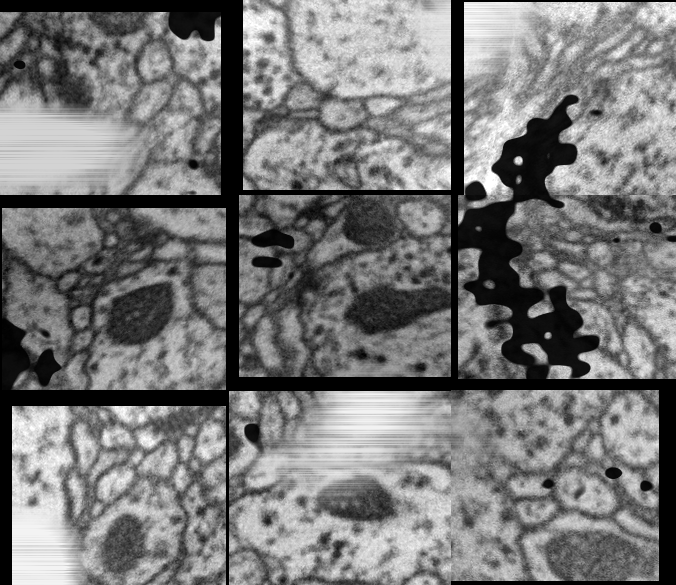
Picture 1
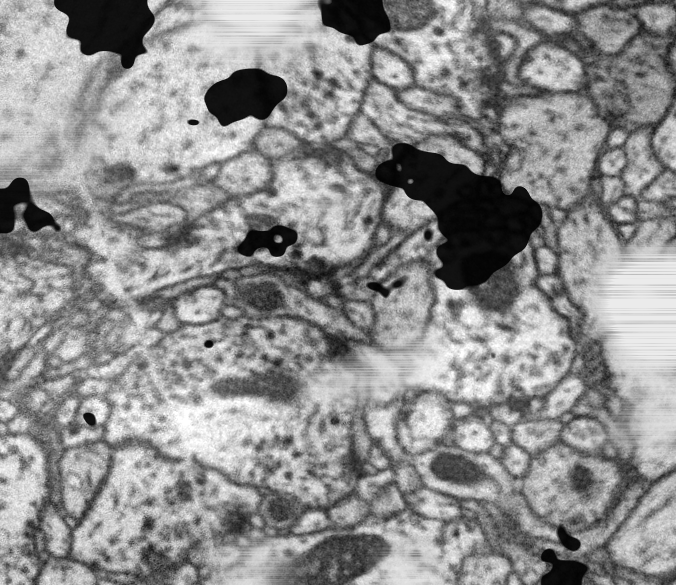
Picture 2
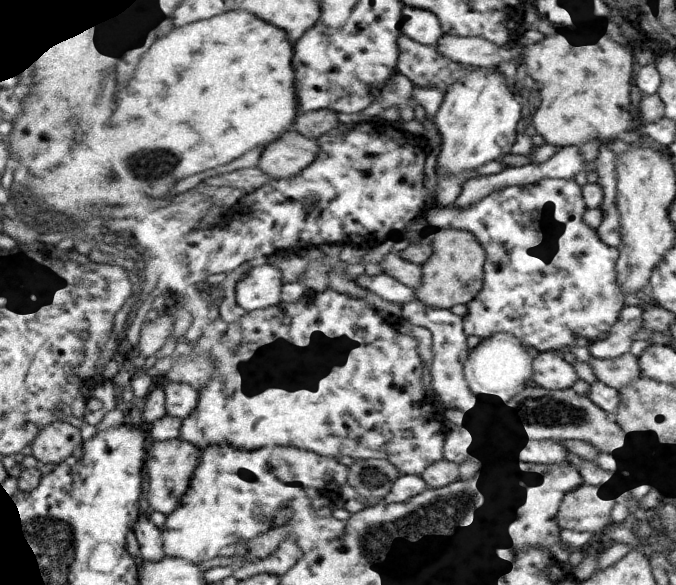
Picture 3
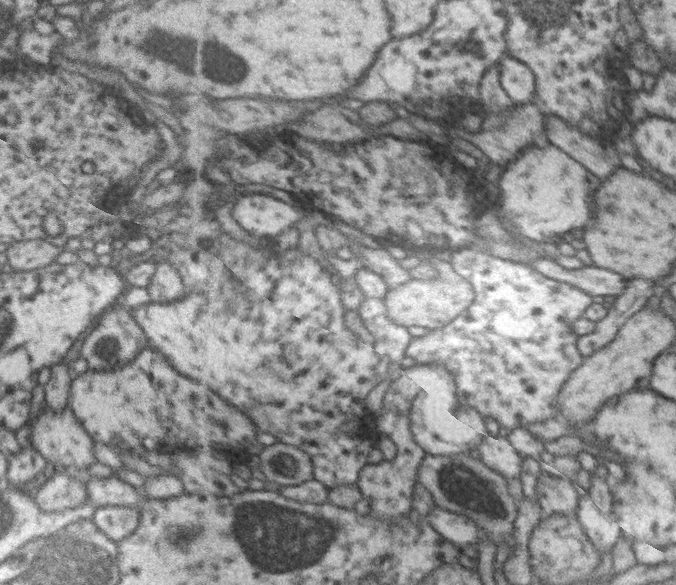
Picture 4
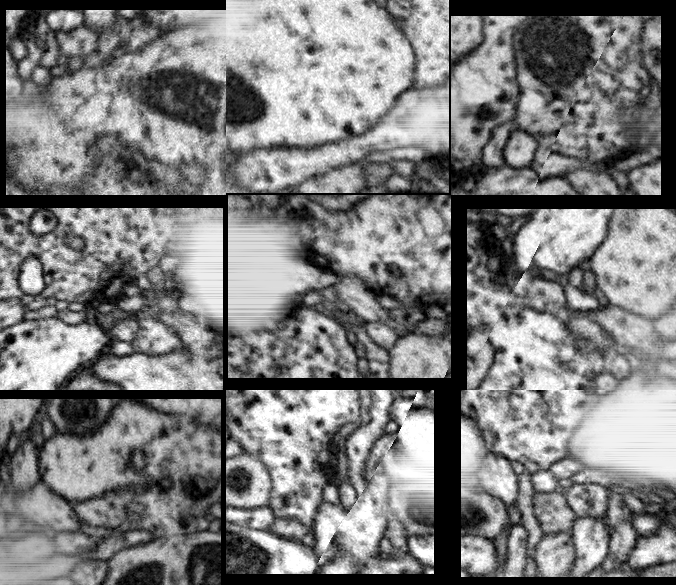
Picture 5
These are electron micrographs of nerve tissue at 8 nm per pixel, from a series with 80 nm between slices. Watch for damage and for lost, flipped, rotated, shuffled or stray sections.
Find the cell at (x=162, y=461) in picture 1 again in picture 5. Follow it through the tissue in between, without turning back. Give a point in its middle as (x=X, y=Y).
(x=554, y=509)

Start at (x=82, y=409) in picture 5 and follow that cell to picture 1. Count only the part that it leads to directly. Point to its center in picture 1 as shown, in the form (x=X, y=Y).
(x=588, y=318)

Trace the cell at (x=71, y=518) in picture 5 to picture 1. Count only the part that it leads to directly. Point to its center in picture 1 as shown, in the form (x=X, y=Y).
(x=631, y=428)

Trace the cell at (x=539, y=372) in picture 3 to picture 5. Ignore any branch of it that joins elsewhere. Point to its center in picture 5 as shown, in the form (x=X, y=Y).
(x=496, y=474)

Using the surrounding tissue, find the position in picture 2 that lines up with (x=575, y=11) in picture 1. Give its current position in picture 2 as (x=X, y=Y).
(x=16, y=164)

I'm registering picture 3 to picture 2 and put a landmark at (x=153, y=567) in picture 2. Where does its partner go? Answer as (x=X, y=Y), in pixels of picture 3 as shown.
(x=251, y=551)

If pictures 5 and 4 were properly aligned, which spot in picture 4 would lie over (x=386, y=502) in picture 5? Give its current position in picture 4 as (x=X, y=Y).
(x=414, y=482)

